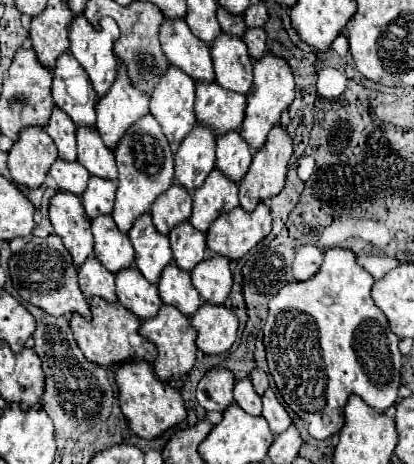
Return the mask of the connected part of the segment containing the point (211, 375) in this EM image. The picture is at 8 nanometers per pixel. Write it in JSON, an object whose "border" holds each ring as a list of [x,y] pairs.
{"border":[[[211,370],[197,386],[197,402],[205,410],[225,412],[233,404],[235,376],[229,370]]]}

